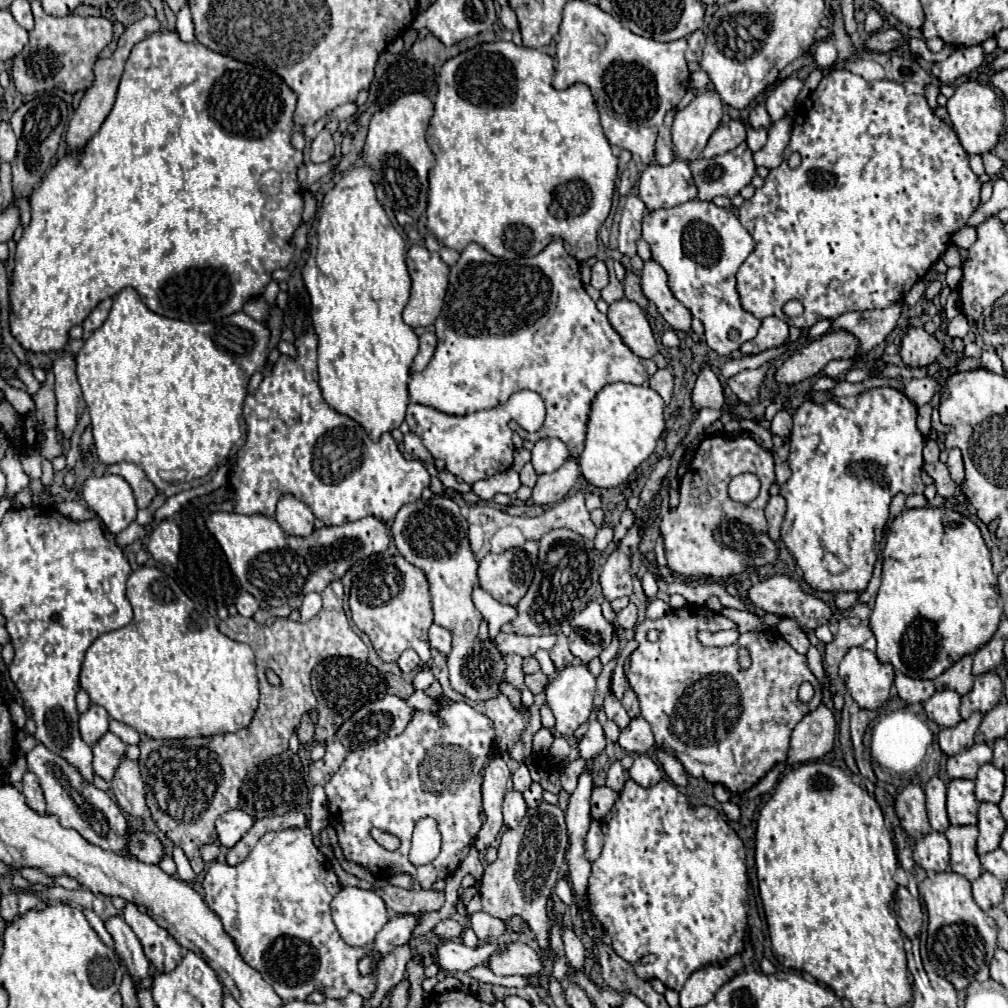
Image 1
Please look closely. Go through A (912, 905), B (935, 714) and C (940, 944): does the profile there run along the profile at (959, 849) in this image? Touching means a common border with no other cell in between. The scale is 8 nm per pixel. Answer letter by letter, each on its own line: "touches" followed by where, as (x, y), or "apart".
A: apart
B: apart
C: touches (960, 874)

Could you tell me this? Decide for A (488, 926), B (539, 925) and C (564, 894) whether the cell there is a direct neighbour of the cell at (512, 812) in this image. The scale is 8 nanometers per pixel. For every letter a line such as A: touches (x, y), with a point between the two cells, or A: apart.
A: apart
B: touches (519, 822)
C: apart

